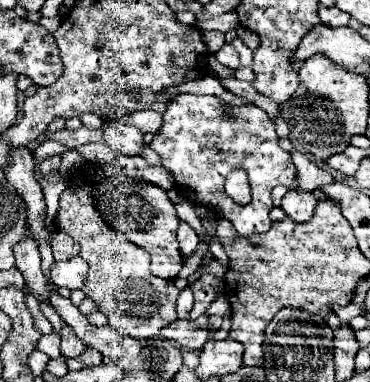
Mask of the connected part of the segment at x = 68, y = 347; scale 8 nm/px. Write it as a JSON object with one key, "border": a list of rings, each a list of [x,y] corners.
{"border":[[[63,324],[63,330],[61,330],[61,354],[65,358],[75,358],[75,356],[81,356],[85,352],[85,344],[83,340],[79,340],[75,336],[75,332],[71,332],[71,328],[67,328],[67,324]]]}

